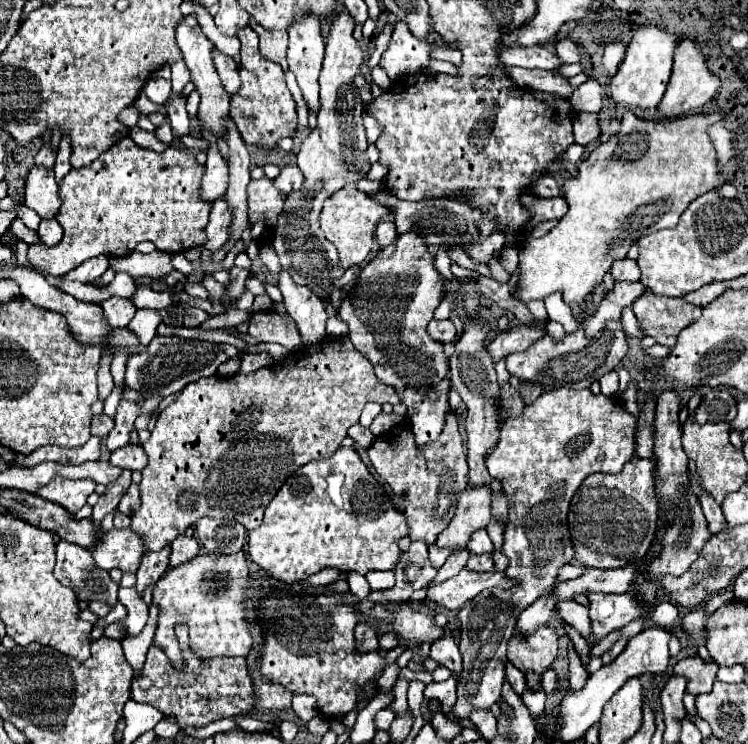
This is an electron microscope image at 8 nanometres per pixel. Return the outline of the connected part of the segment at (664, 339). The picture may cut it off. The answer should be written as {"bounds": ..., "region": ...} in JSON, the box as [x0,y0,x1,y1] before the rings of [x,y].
{"bounds":[632,290,702,348],"region":[[[646,290],[646,294],[638,298],[632,308],[646,336],[652,336],[658,344],[670,348],[676,344],[678,334],[702,314],[700,306],[688,304],[682,298],[658,296],[650,290]]]}

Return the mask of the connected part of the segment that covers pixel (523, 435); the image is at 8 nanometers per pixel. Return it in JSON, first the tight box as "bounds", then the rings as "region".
{"bounds":[454,388,636,718],"region":[[[554,388],[550,392],[542,392],[528,408],[524,408],[522,416],[508,418],[504,422],[496,450],[486,458],[486,466],[490,476],[502,484],[504,496],[508,500],[508,524],[504,528],[502,552],[510,560],[506,574],[518,580],[518,586],[508,592],[500,592],[500,590],[482,592],[458,612],[458,620],[462,624],[460,652],[464,658],[464,670],[462,670],[462,680],[458,684],[458,700],[454,706],[456,716],[466,718],[474,708],[490,710],[490,706],[500,700],[500,690],[504,684],[504,672],[508,662],[506,644],[508,638],[514,634],[518,614],[522,612],[522,608],[538,600],[542,592],[544,594],[550,592],[556,586],[558,570],[574,558],[574,548],[572,542],[568,540],[568,530],[564,520],[568,514],[570,500],[586,476],[600,470],[608,470],[608,474],[616,474],[624,468],[626,462],[632,460],[634,428],[636,428],[636,418],[622,406],[618,398],[606,398],[604,394],[594,396],[590,390],[570,390],[570,388]]]}

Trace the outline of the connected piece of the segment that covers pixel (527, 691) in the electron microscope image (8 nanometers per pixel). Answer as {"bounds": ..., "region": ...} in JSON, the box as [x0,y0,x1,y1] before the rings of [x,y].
{"bounds":[522,686,546,716],"region":[[[540,686],[538,690],[532,690],[532,688],[524,688],[524,692],[522,692],[522,700],[524,700],[524,704],[530,708],[530,712],[534,714],[534,716],[540,716],[542,712],[544,712],[544,704],[546,704],[546,692],[544,692],[544,688]]]}

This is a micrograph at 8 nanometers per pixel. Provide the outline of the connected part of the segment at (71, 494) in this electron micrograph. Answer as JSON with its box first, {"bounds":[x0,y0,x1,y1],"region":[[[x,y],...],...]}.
{"bounds":[38,476,96,514],"region":[[[58,476],[58,480],[40,488],[38,496],[50,502],[56,502],[64,506],[68,512],[76,514],[86,504],[86,498],[94,492],[94,488],[96,488],[94,480],[70,480],[70,478]]]}

